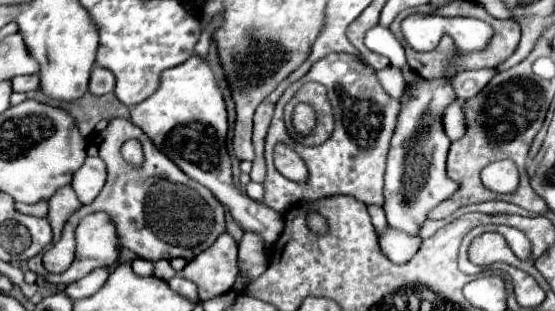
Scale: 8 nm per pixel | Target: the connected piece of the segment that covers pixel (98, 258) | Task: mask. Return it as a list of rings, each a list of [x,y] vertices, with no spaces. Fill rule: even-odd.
[[[90,213],[90,215],[86,215],[86,217],[80,221],[80,225],[76,227],[76,257],[74,257],[74,261],[72,261],[72,265],[68,267],[66,273],[62,273],[62,275],[46,273],[46,271],[42,269],[42,253],[38,253],[36,257],[28,259],[26,265],[28,265],[30,271],[34,271],[34,273],[38,273],[40,277],[44,277],[48,283],[54,283],[54,285],[58,285],[58,283],[70,285],[70,283],[74,283],[74,281],[86,277],[90,271],[94,271],[94,269],[98,269],[98,267],[114,265],[118,259],[120,259],[120,243],[118,243],[118,233],[116,233],[116,225],[114,225],[112,217],[106,215],[106,213]]]

